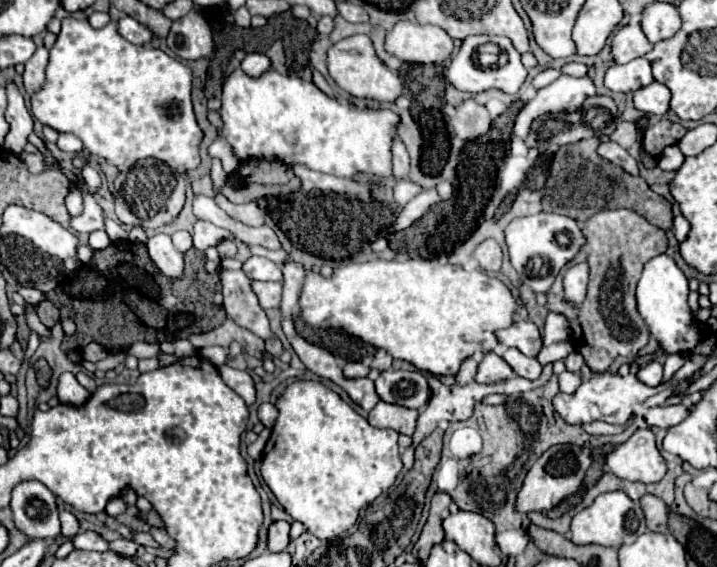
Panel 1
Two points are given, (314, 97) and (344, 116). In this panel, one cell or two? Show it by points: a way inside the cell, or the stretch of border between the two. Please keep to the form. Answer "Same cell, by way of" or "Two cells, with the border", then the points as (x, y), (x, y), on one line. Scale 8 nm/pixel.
Same cell, by way of (329, 109)

